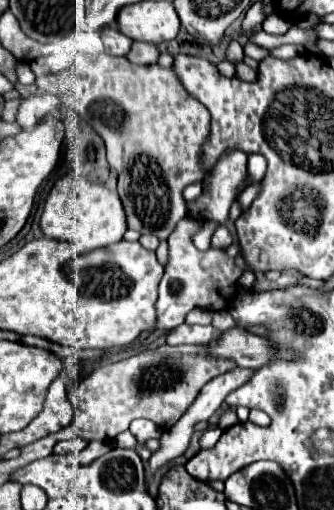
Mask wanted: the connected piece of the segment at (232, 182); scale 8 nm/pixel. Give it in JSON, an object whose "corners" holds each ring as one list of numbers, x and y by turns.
{"corners":[[236,150,232,154,220,156,212,170,210,192,208,196,200,196,198,204,188,204,190,216,212,216,218,224,226,226,232,234,232,242,240,248,240,240,230,222,230,206,238,200,248,182,248,154]]}

